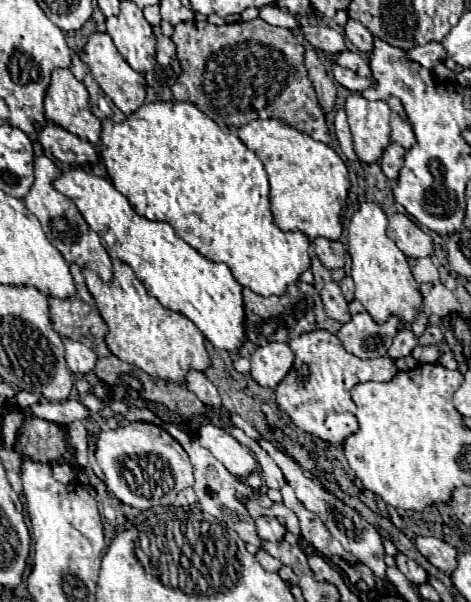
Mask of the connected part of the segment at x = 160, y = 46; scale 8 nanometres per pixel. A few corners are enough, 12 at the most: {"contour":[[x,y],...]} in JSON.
{"contour":[[153,26],[159,67],[177,69],[176,47],[170,37]]}

